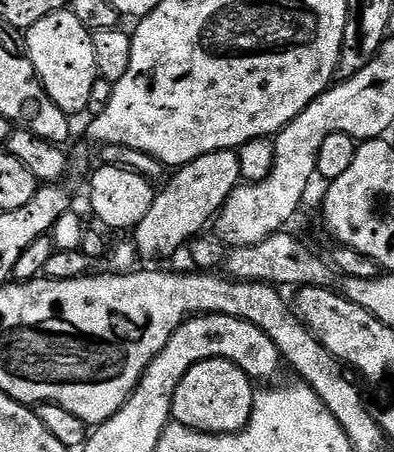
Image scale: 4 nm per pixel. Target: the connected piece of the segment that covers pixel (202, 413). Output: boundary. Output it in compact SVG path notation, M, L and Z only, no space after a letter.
M222 357L207 359L192 365L175 387L171 417L189 429L198 429L200 433L238 433L251 419L254 396L254 382L235 363L224 361Z

